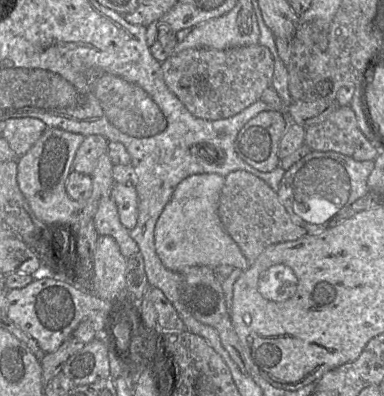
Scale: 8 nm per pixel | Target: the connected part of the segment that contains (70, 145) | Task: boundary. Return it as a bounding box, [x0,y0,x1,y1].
[17,127,101,229]

